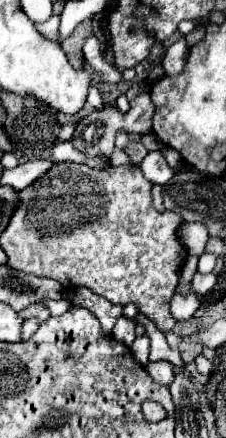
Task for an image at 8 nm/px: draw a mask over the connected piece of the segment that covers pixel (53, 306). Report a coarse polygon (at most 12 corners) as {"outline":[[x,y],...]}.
{"outline":[[41,300],[51,316],[60,316],[73,306],[69,300]]}

